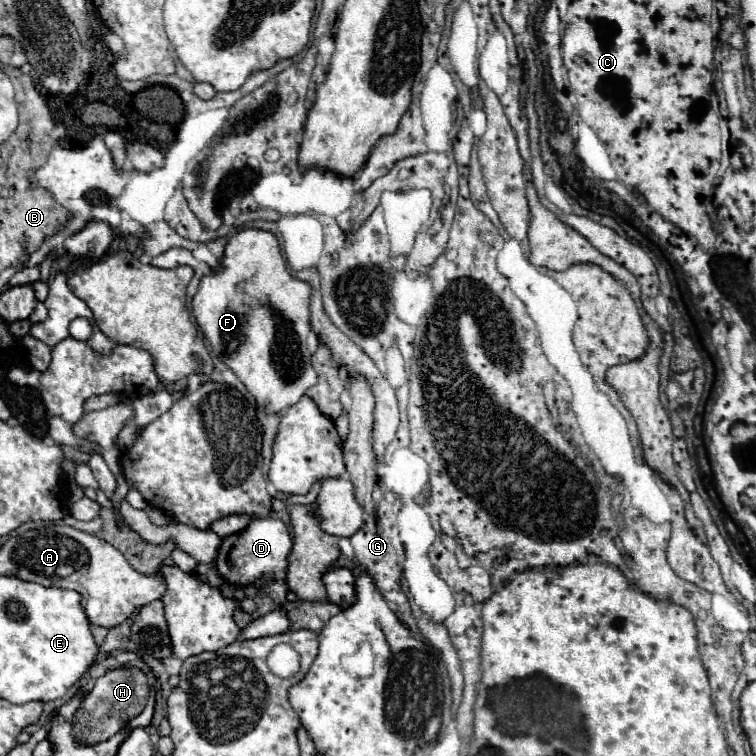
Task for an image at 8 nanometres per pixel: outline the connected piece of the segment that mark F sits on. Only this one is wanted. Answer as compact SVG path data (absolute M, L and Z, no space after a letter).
M244 228L226 242L218 268L214 268L212 274L202 276L198 292L192 300L192 312L196 314L198 328L210 342L212 352L220 362L232 368L232 372L256 398L258 406L270 414L296 404L300 396L304 396L304 392L316 384L316 372L310 364L310 352L306 344L310 334L308 302L310 284L296 280L290 274L276 236L256 228Z

